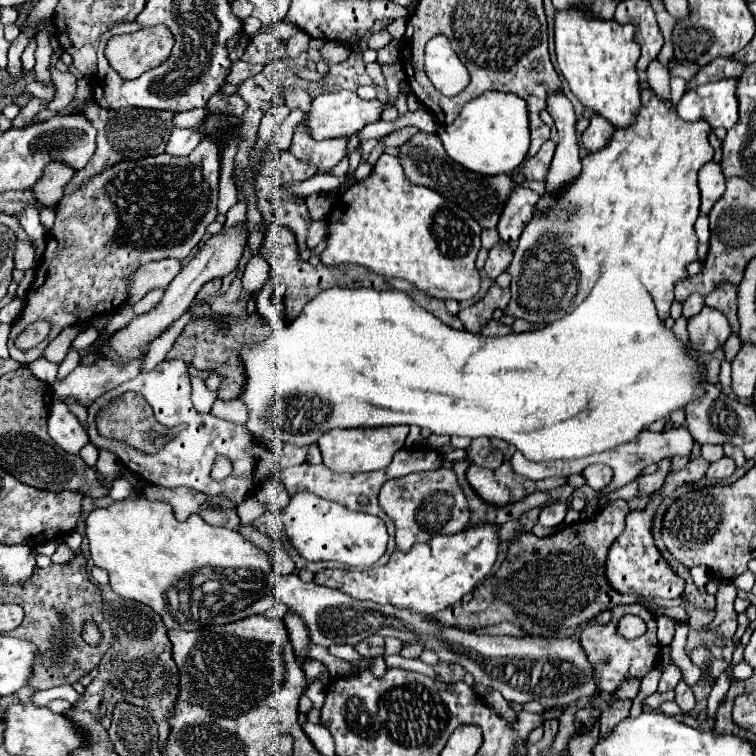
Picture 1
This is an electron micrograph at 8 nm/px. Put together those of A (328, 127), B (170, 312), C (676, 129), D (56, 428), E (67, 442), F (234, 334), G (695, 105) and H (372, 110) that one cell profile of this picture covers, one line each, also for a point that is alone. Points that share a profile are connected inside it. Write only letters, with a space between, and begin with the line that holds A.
A H
B
C
D E
F
G

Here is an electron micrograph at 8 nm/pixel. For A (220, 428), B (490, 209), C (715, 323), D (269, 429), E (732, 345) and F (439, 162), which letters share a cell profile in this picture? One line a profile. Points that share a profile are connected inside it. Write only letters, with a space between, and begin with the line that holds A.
A
B F
C
D
E

